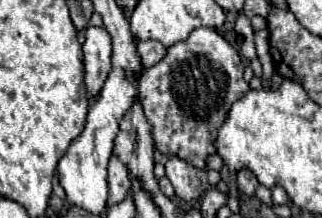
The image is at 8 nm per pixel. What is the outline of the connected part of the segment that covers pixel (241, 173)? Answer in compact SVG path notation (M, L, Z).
M248 168L238 170L238 190L240 190L242 194L252 196L252 194L256 192L256 188L258 188L258 180L256 180L256 176L254 176Z

